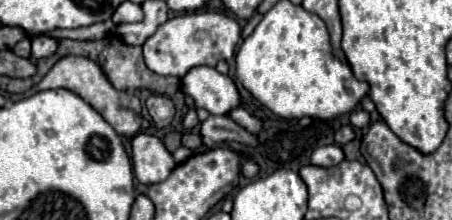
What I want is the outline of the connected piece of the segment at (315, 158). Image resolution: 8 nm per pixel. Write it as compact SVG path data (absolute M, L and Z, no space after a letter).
M320 146L316 152L312 152L312 164L314 166L336 166L344 160L344 152L340 146Z

